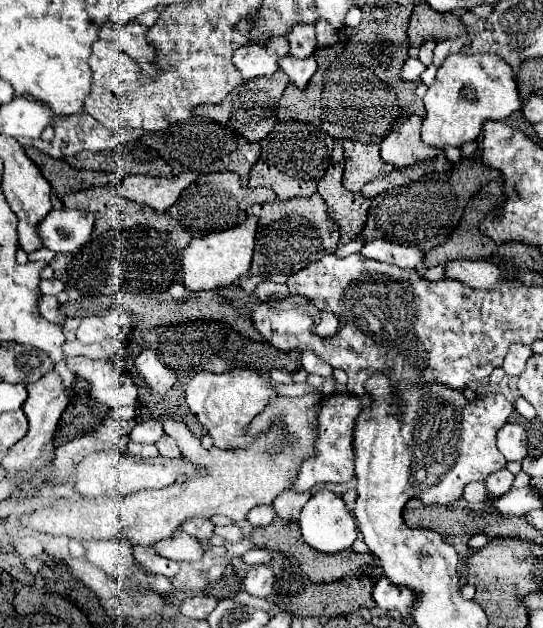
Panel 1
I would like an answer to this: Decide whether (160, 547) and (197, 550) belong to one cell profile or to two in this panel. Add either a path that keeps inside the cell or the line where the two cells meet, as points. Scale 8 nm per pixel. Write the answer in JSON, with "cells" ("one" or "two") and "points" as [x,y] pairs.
{"cells":"one","points":[[178,550]]}

